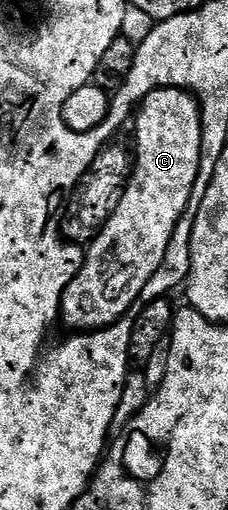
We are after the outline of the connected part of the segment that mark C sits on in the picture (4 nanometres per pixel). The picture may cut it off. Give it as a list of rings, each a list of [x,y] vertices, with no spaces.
[[[158,88],[144,98],[138,113],[135,140],[140,148],[135,159],[134,173],[127,181],[127,189],[119,197],[113,219],[98,229],[94,235],[95,241],[84,255],[81,270],[63,291],[62,323],[67,323],[71,330],[79,334],[110,328],[112,324],[124,319],[131,307],[134,309],[140,303],[145,286],[153,274],[157,274],[157,266],[165,262],[165,250],[169,250],[173,230],[177,222],[181,222],[181,214],[185,214],[185,206],[189,206],[189,198],[197,182],[203,133],[203,115],[199,112],[198,100],[185,88]]]

